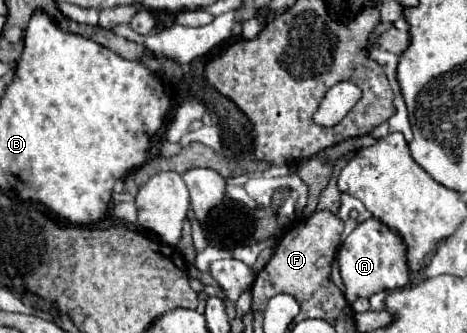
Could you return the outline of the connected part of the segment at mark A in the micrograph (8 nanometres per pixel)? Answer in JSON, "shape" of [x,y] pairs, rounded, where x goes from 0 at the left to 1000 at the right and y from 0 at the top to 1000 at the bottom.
{"shape":[[[799,652],[769,670],[734,724],[730,832],[747,910],[756,910],[764,892],[794,892],[799,880],[820,868],[842,874],[867,862],[880,844],[880,808],[872,796],[872,748],[859,706]]]}

